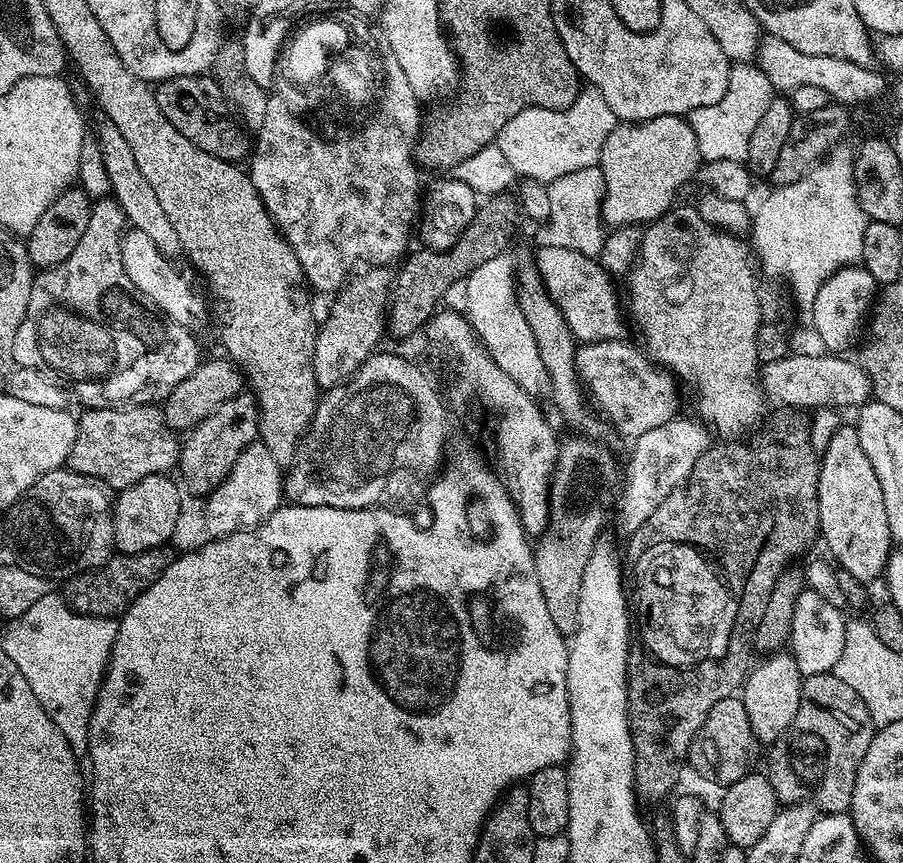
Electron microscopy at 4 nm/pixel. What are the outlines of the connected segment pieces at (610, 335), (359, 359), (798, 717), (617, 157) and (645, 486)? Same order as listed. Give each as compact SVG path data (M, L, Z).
M544 246L539 249L538 262L536 262L537 267L540 269L541 279L544 281L545 287L548 289L549 295L555 300L556 304L560 307L560 312L563 313L566 318L568 325L570 326L570 330L572 331L573 337L581 345L598 343L600 340L621 340L625 339L624 335L624 314L626 318L626 312L620 309L620 300L616 297L616 288L612 285L613 277L609 275L608 272L605 271L603 265L597 262L591 256L584 256L582 253L575 252L570 249L559 249L558 246Z
M378 278L348 282L339 289L326 320L321 321L316 333L314 376L319 389L335 388L345 382L373 355L386 330L389 290L389 285Z
M832 672L803 677L798 714L794 714L794 722L790 722L787 730L767 749L766 775L770 786L774 786L777 801L784 806L820 808L816 810L824 814L847 813L852 806L856 771L862 762L862 754L866 754L870 746L873 735L874 725L866 702L862 702L862 698L858 698L858 694L854 694L853 688L846 686L842 678L838 678Z
M659 116L639 122L617 123L605 145L602 146L598 163L605 176L605 196L603 202L603 218L609 225L633 225L638 220L651 222L657 220L663 212L677 203L676 191L687 180L691 181L702 167L698 138L683 116Z
M675 418L654 430L647 430L646 434L634 440L632 457L628 460L628 481L624 484L624 501L620 504L620 528L624 534L636 532L662 501L684 484L694 470L694 462L698 462L710 446L709 425L704 424Z

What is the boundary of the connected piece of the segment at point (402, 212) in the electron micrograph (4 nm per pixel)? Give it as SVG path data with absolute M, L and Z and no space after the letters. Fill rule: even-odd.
M417 101L412 104L412 124L400 124L400 112L392 112L392 132L364 132L340 142L340 148L336 148L336 160L340 160L340 164L332 164L332 168L324 168L323 141L308 140L312 148L304 148L304 168L300 168L300 156L292 156L292 160L284 156L284 160L280 160L280 128L268 132L268 124L262 122L254 136L250 175L277 228L294 250L305 281L315 291L317 288L320 292L335 293L345 283L344 275L359 260L386 264L390 260L399 261L405 255L404 247L414 236L414 225L422 208L421 173L414 155L421 131L422 104Z

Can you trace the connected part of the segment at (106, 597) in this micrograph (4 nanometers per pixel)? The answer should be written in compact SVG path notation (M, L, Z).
M171 547L151 548L138 554L114 554L102 566L71 577L73 608L89 616L119 617L152 583L168 569L174 559Z

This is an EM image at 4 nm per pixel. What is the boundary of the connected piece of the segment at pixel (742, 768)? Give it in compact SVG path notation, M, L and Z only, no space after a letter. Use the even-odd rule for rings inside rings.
M739 695L722 698L706 714L702 730L694 738L688 751L687 763L704 780L713 780L719 786L738 782L753 767L752 755L758 749L756 735L750 730L750 720L746 718L746 706Z

